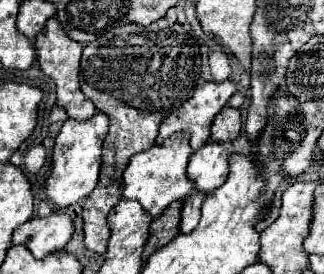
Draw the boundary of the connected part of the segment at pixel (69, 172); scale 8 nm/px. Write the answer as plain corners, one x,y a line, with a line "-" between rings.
96,113
88,121
66,119
52,149
52,165
50,175
46,177
46,195
56,207
70,207
76,203
84,203
84,199
92,193
98,183
100,169
100,151
102,141
108,135
108,117
104,113

